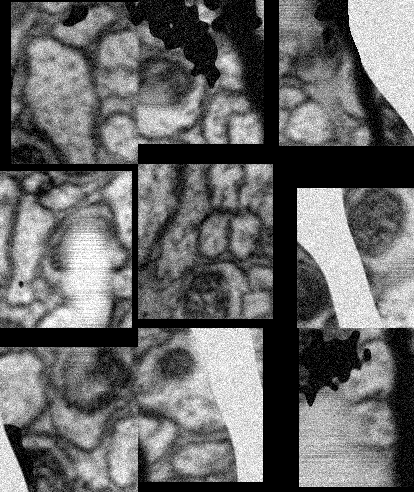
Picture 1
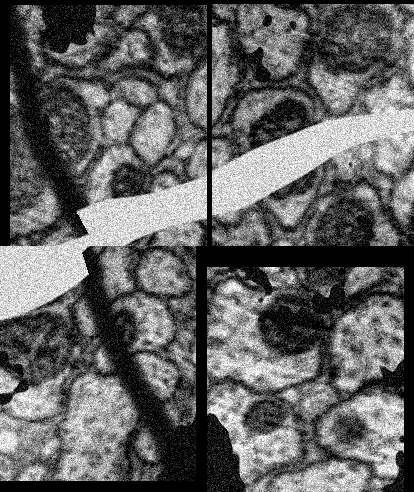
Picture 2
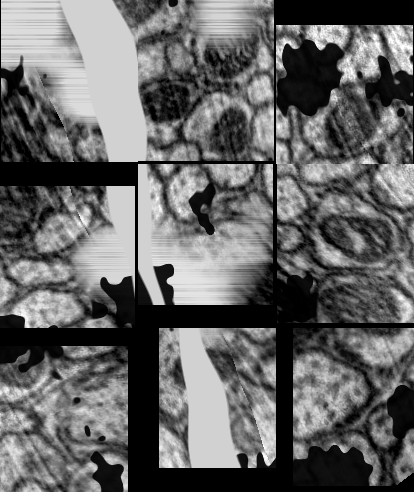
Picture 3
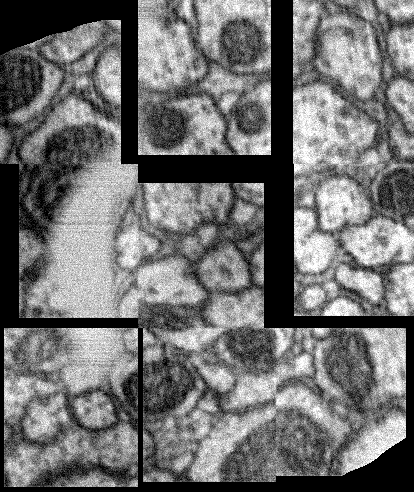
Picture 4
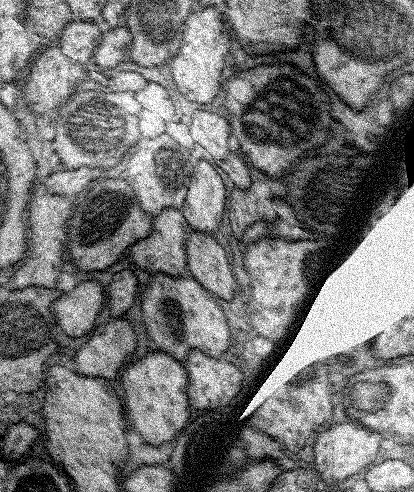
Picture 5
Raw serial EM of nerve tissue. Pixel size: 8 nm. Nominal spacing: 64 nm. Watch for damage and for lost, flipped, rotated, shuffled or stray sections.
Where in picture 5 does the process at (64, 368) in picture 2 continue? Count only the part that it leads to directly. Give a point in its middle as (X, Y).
(11, 334)

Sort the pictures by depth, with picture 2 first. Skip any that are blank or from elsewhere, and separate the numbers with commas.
2, 3, 5, 1, 4

